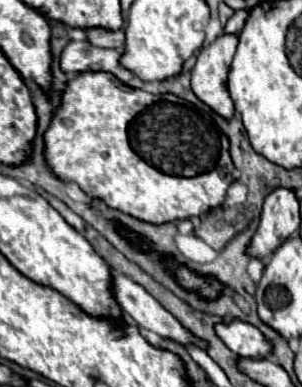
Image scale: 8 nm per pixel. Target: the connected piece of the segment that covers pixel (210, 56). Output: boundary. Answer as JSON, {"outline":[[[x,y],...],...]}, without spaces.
{"outline":[[[237,35],[217,37],[213,43],[205,45],[199,51],[197,63],[191,71],[193,93],[225,119],[231,119],[235,115],[233,99],[227,91],[227,75],[231,71],[237,43]]]}

